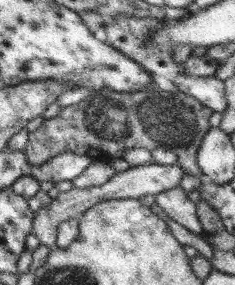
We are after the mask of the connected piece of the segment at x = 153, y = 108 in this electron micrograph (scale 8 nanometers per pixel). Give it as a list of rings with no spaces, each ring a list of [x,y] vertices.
[[[153,87],[137,93],[119,93],[101,89],[77,104],[61,106],[59,115],[44,119],[37,130],[29,132],[23,152],[27,163],[37,167],[59,153],[77,153],[92,159],[102,159],[106,155],[123,158],[127,149],[141,147],[151,151],[153,146],[158,146],[173,152],[178,157],[176,164],[183,169],[184,175],[195,177],[201,185],[210,179],[199,169],[197,153],[203,137],[211,128],[209,117],[212,113],[195,97],[179,90],[172,93]]]

